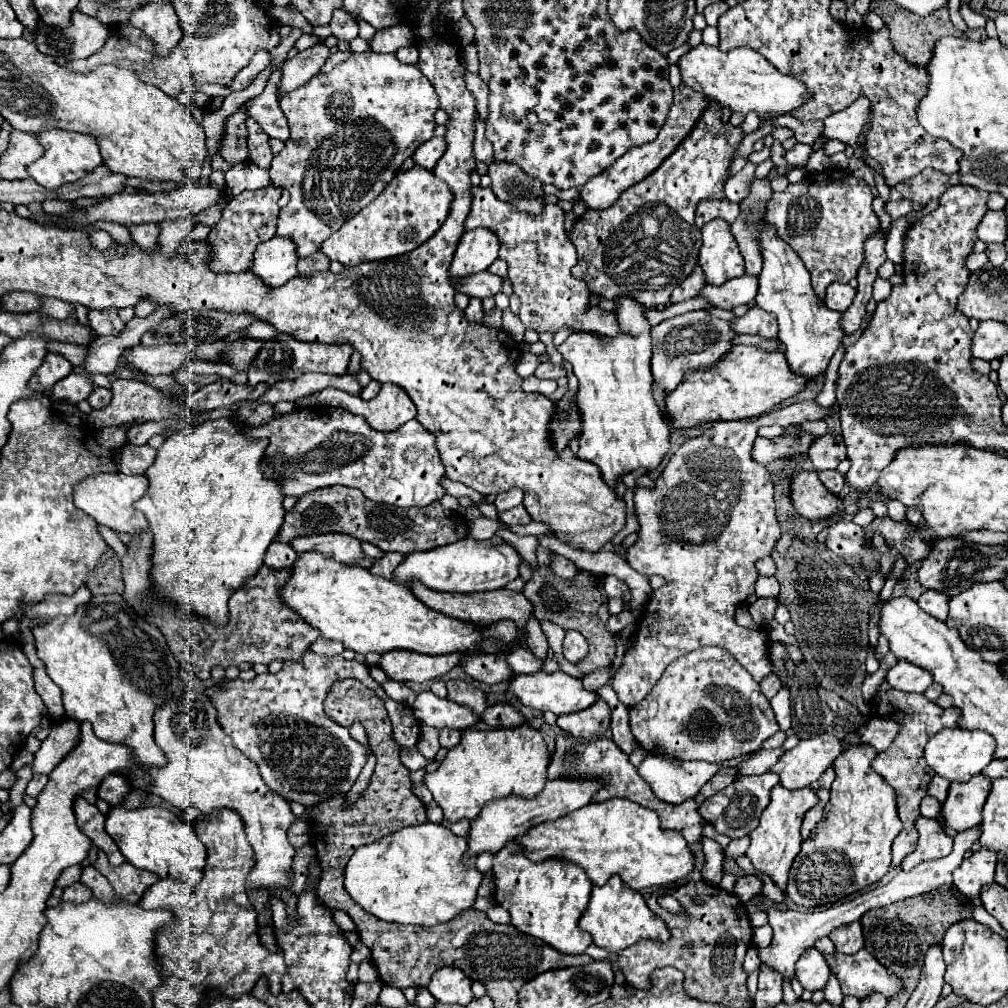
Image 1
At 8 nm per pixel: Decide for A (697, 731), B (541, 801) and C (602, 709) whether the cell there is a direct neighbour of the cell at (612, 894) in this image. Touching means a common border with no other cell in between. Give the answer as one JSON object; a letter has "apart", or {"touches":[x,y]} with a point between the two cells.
{"A":"apart","B":"apart","C":"apart"}

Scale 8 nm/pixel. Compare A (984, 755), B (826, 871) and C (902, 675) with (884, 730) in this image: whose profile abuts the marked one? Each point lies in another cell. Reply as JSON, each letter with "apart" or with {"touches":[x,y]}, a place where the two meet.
{"A":"apart","B":{"touches":[865,744]},"C":"apart"}

